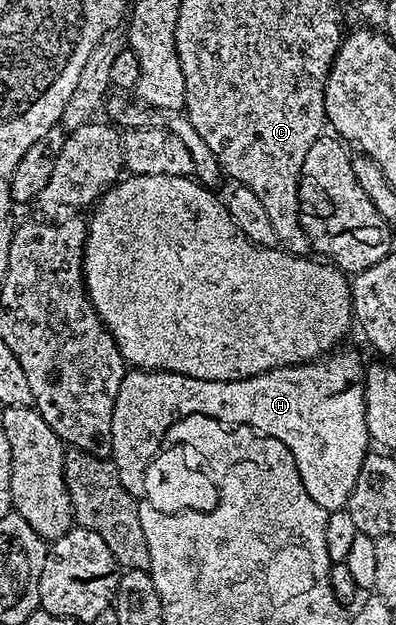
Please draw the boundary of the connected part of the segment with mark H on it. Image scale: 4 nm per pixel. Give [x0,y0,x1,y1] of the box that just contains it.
[110,353,372,512]

